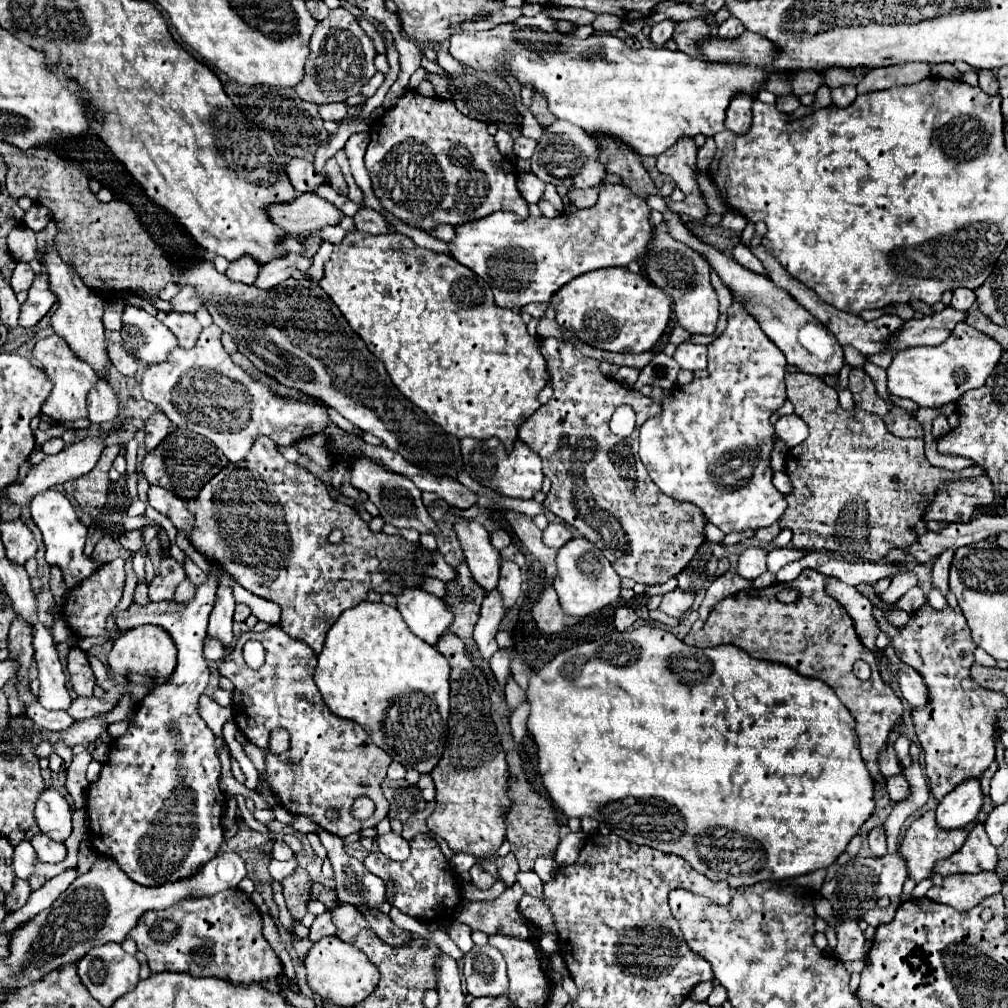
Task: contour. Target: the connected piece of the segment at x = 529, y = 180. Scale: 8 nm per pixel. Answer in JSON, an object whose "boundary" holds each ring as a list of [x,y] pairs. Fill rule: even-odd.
{"boundary":[[[532,173],[518,175],[518,189],[522,191],[522,197],[528,203],[538,203],[544,195],[544,183],[540,179],[536,179]]]}

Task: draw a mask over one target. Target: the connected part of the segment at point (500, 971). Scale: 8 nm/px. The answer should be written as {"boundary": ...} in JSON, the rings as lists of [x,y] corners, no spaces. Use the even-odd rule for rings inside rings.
{"boundary":[[[474,945],[464,955],[464,977],[472,997],[496,997],[508,989],[506,961],[492,945]]]}

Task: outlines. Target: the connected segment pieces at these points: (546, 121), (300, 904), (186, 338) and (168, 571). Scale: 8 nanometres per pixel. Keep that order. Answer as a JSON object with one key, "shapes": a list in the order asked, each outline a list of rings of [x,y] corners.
{"shapes":[[[[534,93],[534,95],[532,95],[530,113],[532,113],[534,119],[540,123],[540,127],[552,125],[552,121],[556,121],[556,117],[552,117],[552,113],[548,113],[548,103],[544,101],[544,97],[540,97],[540,93]]],[[[298,867],[292,875],[284,879],[282,887],[288,911],[292,913],[294,919],[302,919],[306,915],[306,905],[310,901],[310,889],[312,889],[310,875],[302,867]]],[[[168,313],[162,323],[172,333],[176,333],[178,347],[182,347],[182,349],[190,349],[192,345],[196,345],[198,337],[202,333],[202,325],[198,323],[198,319],[192,313]]],[[[166,555],[162,559],[158,575],[148,585],[148,597],[150,597],[150,601],[158,603],[158,601],[170,601],[170,599],[174,599],[174,589],[178,587],[180,581],[184,581],[184,577],[186,577],[184,567],[176,559],[172,559],[170,555]]]]}

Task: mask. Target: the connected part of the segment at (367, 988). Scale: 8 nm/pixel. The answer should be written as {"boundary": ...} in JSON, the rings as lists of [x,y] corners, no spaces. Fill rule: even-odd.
{"boundary":[[[324,937],[314,943],[306,955],[306,971],[312,991],[318,997],[330,999],[340,1007],[354,1007],[356,1003],[364,1001],[380,981],[380,971],[376,965],[372,965],[372,961],[360,949],[346,941],[340,941],[338,937]]]}

